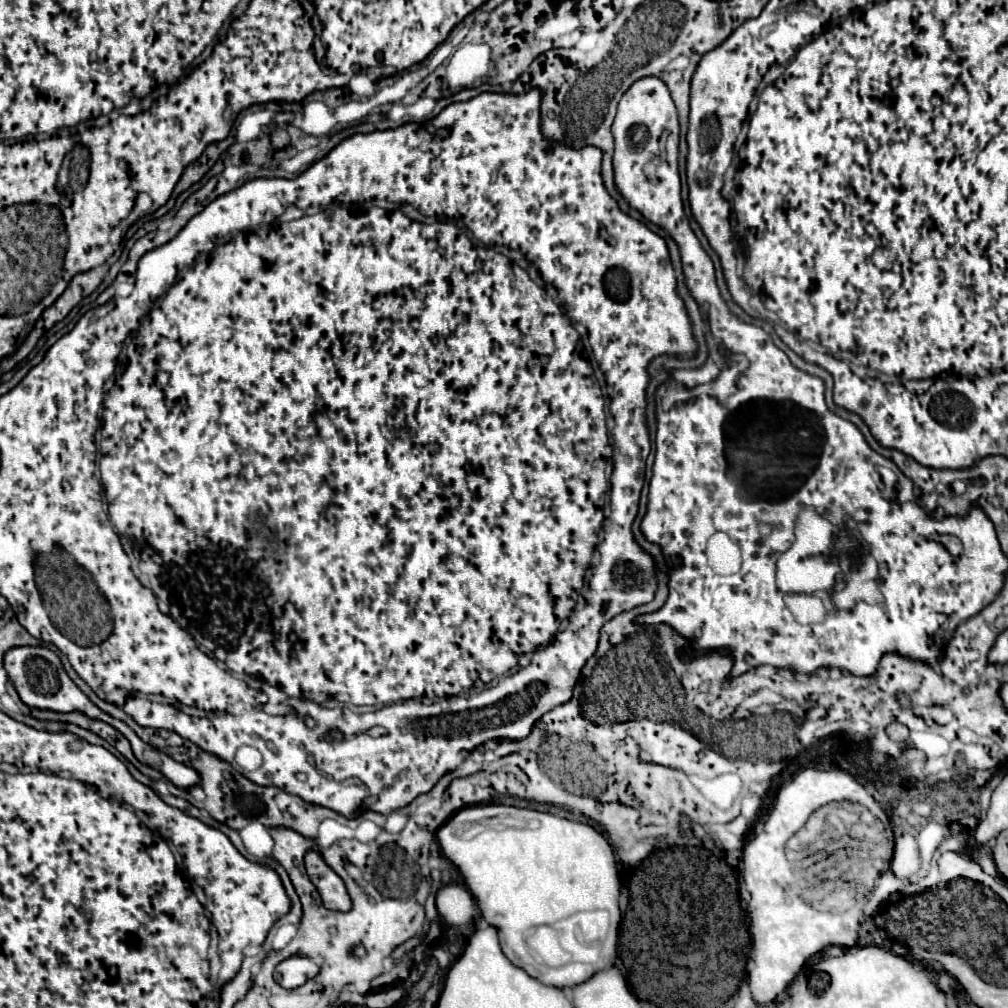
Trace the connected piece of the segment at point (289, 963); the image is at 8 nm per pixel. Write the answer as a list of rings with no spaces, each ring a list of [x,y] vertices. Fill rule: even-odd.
[[[291,956],[289,960],[283,960],[281,964],[277,964],[275,980],[279,986],[293,990],[303,986],[313,976],[317,976],[317,972],[319,972],[319,966],[313,960],[305,956]]]

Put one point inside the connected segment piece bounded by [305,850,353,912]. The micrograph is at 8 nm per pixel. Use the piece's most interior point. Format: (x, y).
(330, 886)

